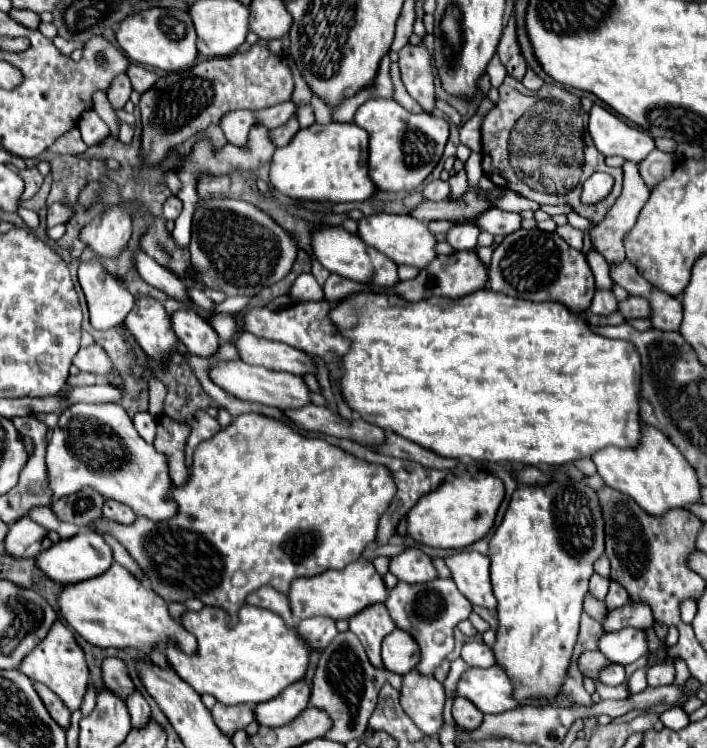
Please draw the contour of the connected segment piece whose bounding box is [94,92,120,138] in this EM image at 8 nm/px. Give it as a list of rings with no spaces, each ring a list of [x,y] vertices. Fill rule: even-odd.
[[[96,92],[96,94],[94,94],[94,110],[96,110],[96,114],[108,124],[110,132],[114,134],[114,138],[118,138],[120,120],[118,120],[118,116],[116,116],[114,108],[110,106],[110,102],[108,102],[108,98],[106,98],[104,92]]]

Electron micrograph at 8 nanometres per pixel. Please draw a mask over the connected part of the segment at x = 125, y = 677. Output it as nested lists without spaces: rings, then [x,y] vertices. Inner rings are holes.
[[[108,656],[102,662],[102,678],[108,690],[112,690],[114,694],[118,694],[122,700],[134,690],[130,672],[126,668],[126,662],[122,658],[116,656]]]

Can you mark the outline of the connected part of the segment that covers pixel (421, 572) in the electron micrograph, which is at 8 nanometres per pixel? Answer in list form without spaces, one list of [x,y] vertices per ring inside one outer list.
[[[414,546],[392,558],[390,572],[398,580],[408,584],[422,584],[422,582],[432,582],[438,578],[432,558]]]

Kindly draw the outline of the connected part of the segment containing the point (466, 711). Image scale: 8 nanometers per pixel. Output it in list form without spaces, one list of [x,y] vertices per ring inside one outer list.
[[[458,696],[454,700],[452,716],[454,716],[456,724],[460,724],[464,728],[472,728],[472,730],[476,730],[484,720],[484,714],[468,698],[462,698],[462,696]]]

